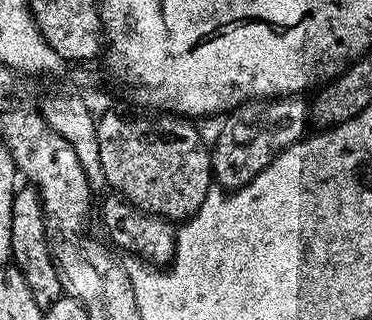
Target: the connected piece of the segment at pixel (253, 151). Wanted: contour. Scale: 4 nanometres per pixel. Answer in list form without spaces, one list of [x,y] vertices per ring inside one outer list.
[[[299,95],[254,100],[235,107],[222,121],[222,128],[210,146],[210,167],[215,183],[229,192],[250,183],[280,151],[305,135],[310,122],[309,103]]]

